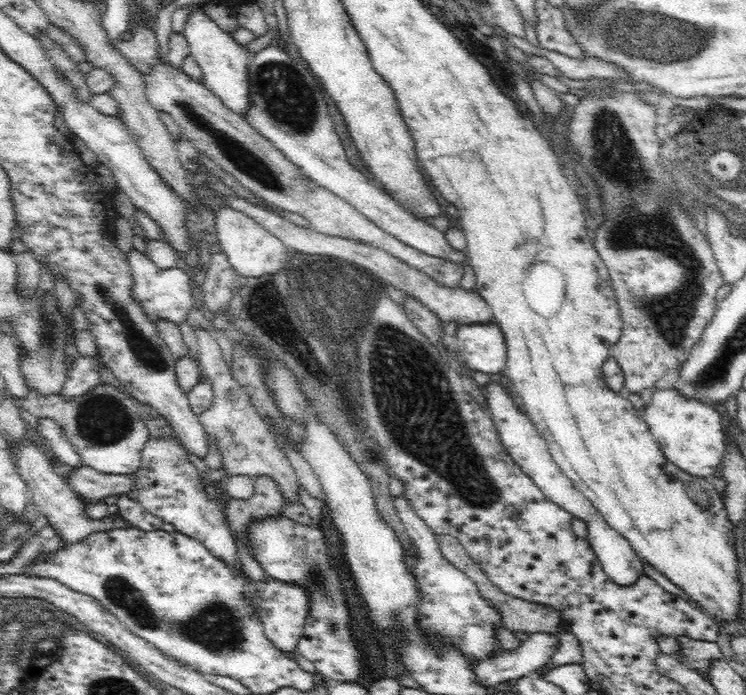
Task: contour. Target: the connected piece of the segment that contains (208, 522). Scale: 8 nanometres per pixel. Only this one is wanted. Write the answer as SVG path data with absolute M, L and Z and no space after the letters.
M150 435L144 450L142 450L140 468L134 474L135 483L132 490L138 492L136 499L150 514L158 516L164 523L174 525L176 531L179 531L182 535L195 537L200 543L206 544L207 548L212 550L216 557L226 558L232 565L236 565L236 568L243 570L242 564L238 559L235 538L233 538L231 531L227 528L225 514L222 512L219 504L208 498L206 493L207 487L203 479L204 475L189 461L187 456L186 448L173 436L152 438Z

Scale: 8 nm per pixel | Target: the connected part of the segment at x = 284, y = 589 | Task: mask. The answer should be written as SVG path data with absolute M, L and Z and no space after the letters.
M267 580L260 590L260 606L257 609L262 630L272 646L284 652L295 651L300 637L304 636L306 619L311 611L308 592L296 584Z

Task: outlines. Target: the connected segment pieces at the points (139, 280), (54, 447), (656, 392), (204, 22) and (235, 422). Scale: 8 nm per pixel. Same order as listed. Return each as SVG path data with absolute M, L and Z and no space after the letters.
M134 250L128 254L128 263L134 273L134 288L132 297L142 305L146 315L150 318L166 318L170 322L179 325L185 322L186 316L194 306L194 292L192 291L191 277L180 270L180 267L172 270L158 270L154 262L146 254Z
M39 419L37 429L41 438L44 438L49 449L58 458L61 468L65 470L83 465L83 460L64 435L60 424L52 419Z
M652 389L640 410L649 431L668 462L694 476L710 476L720 470L724 456L724 422L714 404L680 395L676 389Z
M196 5L192 10L182 35L188 40L191 56L198 62L206 76L206 87L223 104L240 117L247 114L250 103L251 81L249 80L247 50L236 43L229 33L224 32L203 10Z
M204 329L195 330L198 341L197 364L201 372L211 382L213 396L210 408L205 408L199 414L204 430L207 432L209 442L214 442L216 448L220 450L222 456L222 466L224 474L228 476L244 476L244 474L256 477L270 477L276 485L282 489L282 494L289 502L299 502L298 490L300 483L296 477L296 471L290 465L288 455L284 449L278 445L276 437L272 435L268 423L260 420L260 413L256 407L252 407L248 391L240 386L234 379L230 370L230 363L226 362L224 352L220 349L220 344L212 336L211 331Z

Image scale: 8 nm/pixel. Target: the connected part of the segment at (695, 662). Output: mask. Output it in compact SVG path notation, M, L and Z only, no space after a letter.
M677 637L677 639L682 644L684 652L684 656L680 660L703 677L713 661L723 658L722 651L716 641L695 641L690 637Z

